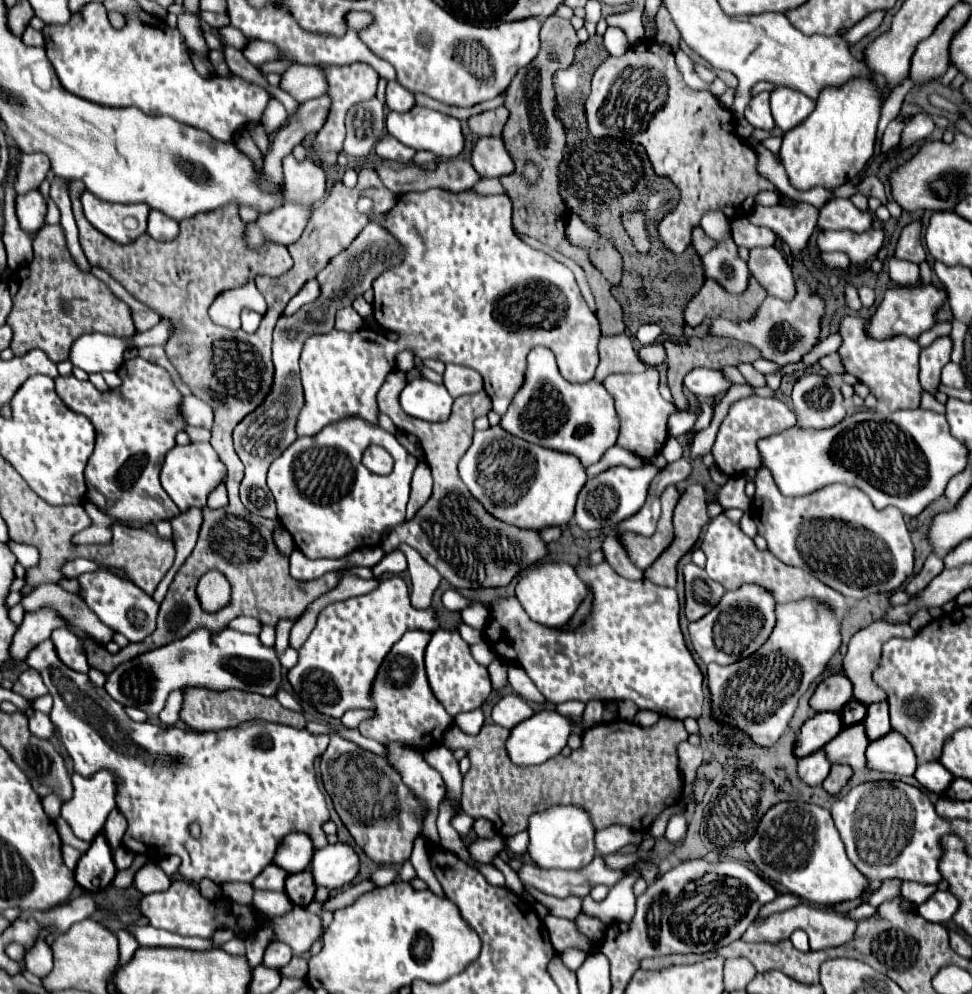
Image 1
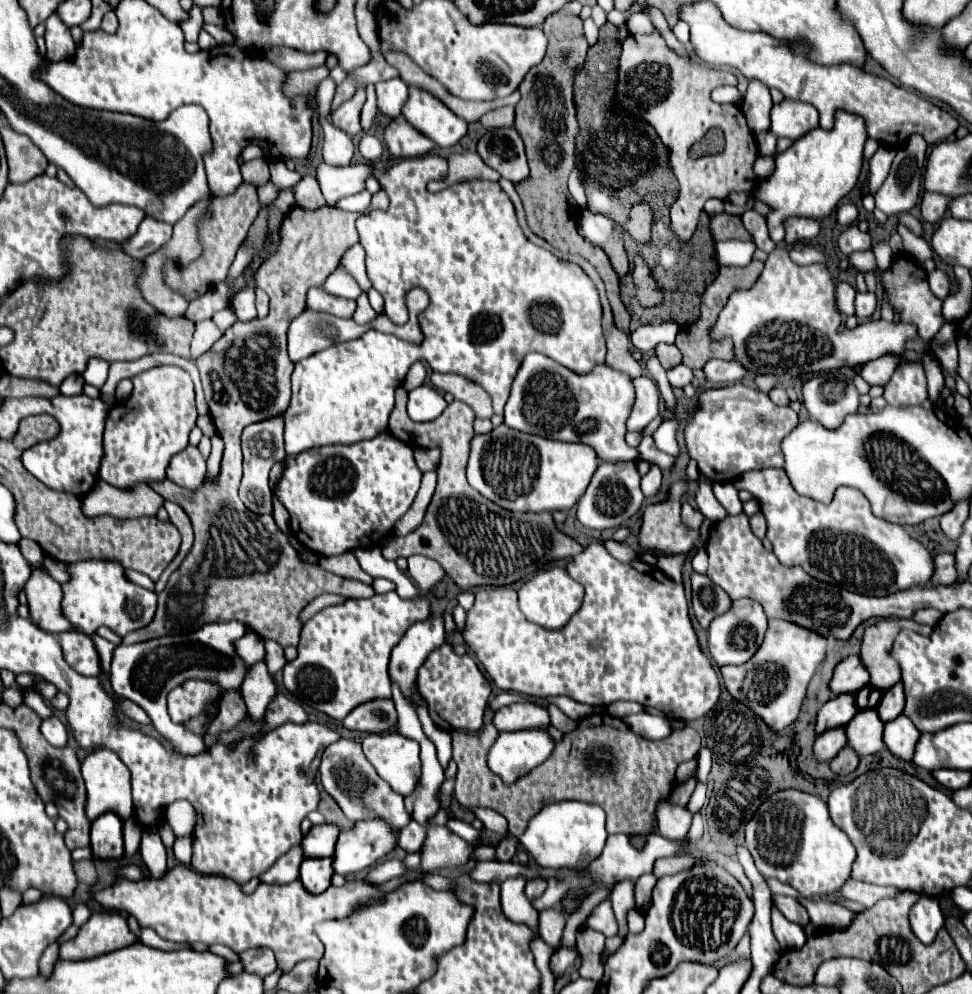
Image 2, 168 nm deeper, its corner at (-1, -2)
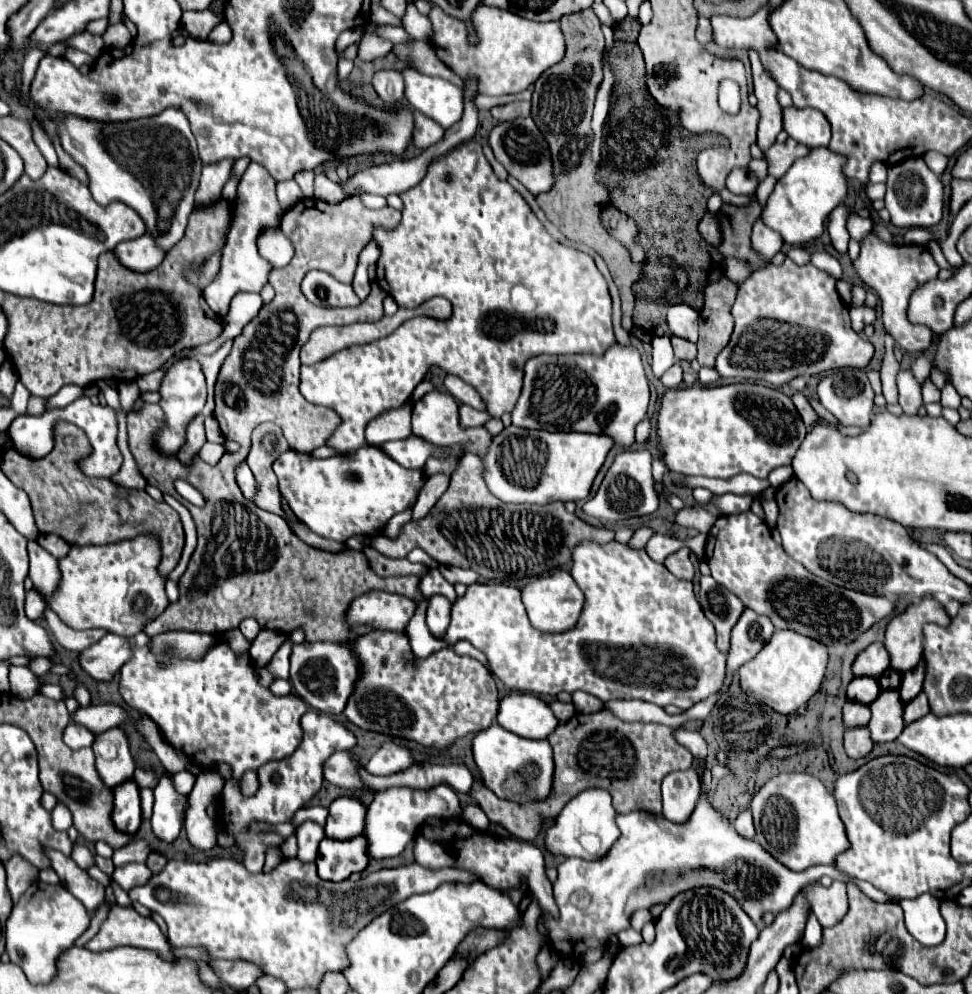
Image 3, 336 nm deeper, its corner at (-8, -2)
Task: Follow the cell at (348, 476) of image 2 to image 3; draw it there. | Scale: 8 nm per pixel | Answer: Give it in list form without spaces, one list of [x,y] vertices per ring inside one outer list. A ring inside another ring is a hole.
[[[363,446],[345,456],[313,458],[307,452],[287,450],[273,462],[279,488],[293,514],[315,534],[345,542],[353,534],[373,538],[385,524],[409,508],[425,482],[419,470],[407,470],[375,446]]]

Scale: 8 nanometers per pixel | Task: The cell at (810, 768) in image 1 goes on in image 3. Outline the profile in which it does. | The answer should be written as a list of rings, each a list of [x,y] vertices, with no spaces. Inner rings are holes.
[[[847,700],[847,704],[843,706],[845,728],[847,726],[867,726],[869,718],[871,718],[869,704],[863,704],[863,702],[857,702],[857,700]]]

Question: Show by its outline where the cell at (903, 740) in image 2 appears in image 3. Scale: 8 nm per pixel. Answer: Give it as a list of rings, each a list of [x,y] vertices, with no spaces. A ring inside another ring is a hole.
[[[919,692],[911,702],[907,702],[905,706],[905,724],[907,722],[913,722],[915,718],[923,718],[925,714],[931,712],[931,706],[929,706],[929,700],[925,696],[925,692]]]

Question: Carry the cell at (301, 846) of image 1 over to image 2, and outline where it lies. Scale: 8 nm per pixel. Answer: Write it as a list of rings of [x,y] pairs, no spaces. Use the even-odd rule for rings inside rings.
[[[332,824],[312,826],[312,830],[302,838],[304,858],[332,858],[332,850],[338,834],[340,834],[340,828]]]

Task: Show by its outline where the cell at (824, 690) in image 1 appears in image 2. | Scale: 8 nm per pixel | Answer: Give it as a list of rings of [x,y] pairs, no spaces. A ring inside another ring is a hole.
[[[848,656],[836,666],[834,676],[830,680],[830,690],[834,696],[858,694],[860,688],[864,688],[866,684],[868,684],[868,672],[864,670],[864,666],[860,666],[860,658]]]

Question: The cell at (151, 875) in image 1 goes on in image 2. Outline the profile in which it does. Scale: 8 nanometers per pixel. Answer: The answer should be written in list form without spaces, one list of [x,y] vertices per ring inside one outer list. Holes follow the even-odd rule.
[[[148,830],[148,834],[142,834],[140,854],[142,854],[144,866],[150,874],[150,878],[158,880],[158,878],[166,876],[166,870],[168,870],[166,868],[166,848],[156,830]]]

